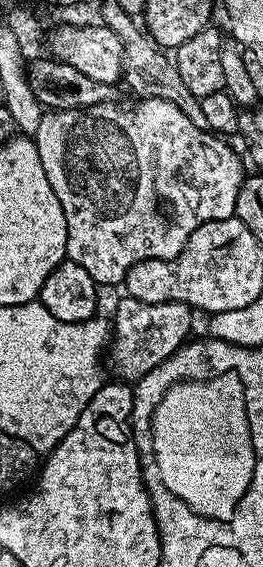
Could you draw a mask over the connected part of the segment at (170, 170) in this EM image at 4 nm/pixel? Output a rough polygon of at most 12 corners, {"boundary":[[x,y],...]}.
{"boundary":[[173,102],[47,110],[66,259],[99,286],[234,216],[222,135]]}

